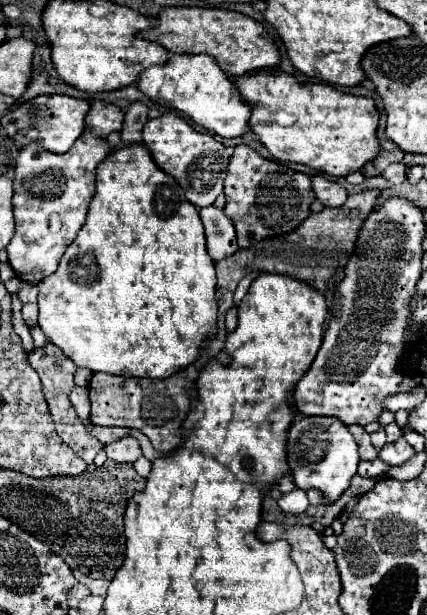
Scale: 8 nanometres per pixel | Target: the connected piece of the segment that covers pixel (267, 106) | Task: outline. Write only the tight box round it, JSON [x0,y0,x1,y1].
[232,70,380,178]

